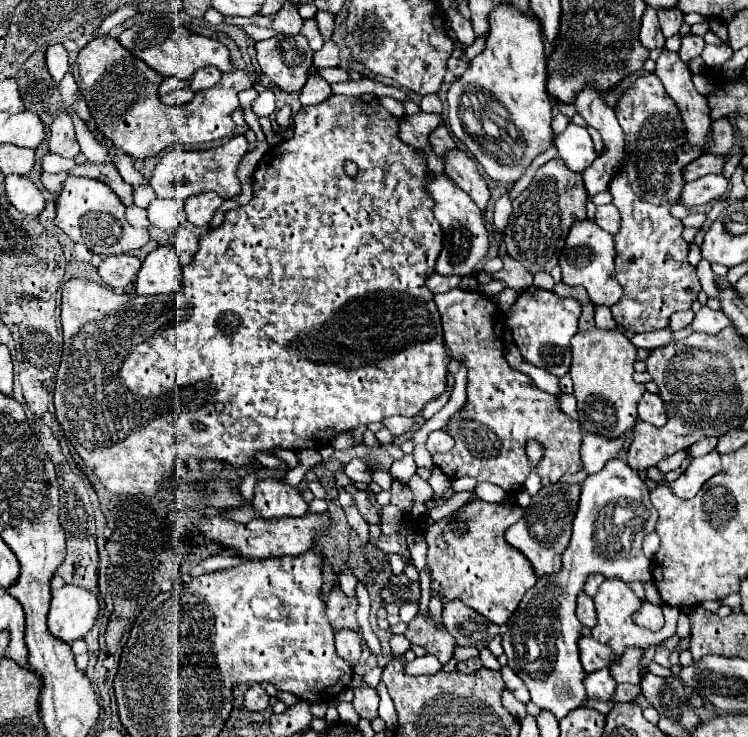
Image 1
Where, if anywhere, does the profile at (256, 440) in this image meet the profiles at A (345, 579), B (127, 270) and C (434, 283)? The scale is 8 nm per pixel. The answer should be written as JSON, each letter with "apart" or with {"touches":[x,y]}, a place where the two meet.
{"A":"apart","B":{"touches":[110,288]},"C":{"touches":[427,286]}}

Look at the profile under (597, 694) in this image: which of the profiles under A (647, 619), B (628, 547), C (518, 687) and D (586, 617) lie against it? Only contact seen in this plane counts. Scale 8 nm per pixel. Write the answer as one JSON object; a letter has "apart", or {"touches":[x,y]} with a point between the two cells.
{"A":"apart","B":{"touches":[584,687]},"C":"apart","D":"apart"}

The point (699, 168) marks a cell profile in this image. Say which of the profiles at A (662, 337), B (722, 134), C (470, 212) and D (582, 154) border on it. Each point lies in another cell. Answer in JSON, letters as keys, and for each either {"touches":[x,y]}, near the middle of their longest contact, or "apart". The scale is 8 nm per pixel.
{"A":"apart","B":{"touches":[715,154]},"C":"apart","D":"apart"}

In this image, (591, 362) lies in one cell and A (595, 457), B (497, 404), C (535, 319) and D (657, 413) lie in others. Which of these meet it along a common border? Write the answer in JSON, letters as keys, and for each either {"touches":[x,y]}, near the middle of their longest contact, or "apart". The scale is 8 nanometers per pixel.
{"A":{"touches":[603,435]},"B":{"touches":[580,425]},"C":{"touches":[570,350]},"D":{"touches":[637,403]}}

